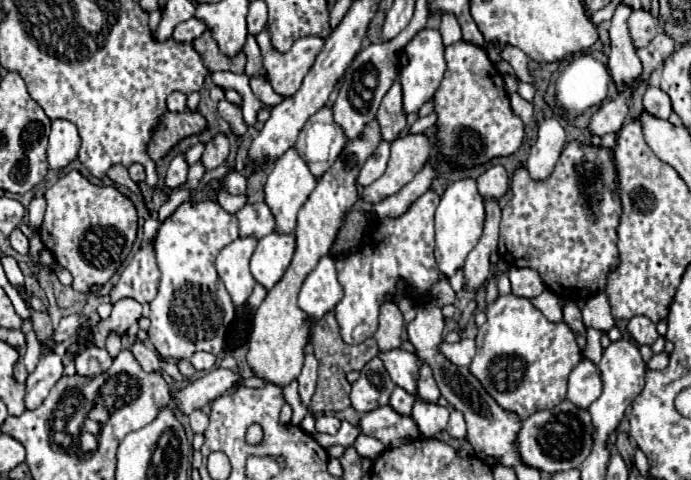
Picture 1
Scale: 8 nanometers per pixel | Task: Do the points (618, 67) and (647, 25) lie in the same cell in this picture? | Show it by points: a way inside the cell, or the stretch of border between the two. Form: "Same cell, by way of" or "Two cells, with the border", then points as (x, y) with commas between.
Two cells, with the border (632, 11), (632, 14), (629, 16), (628, 19), (628, 29), (636, 49)

